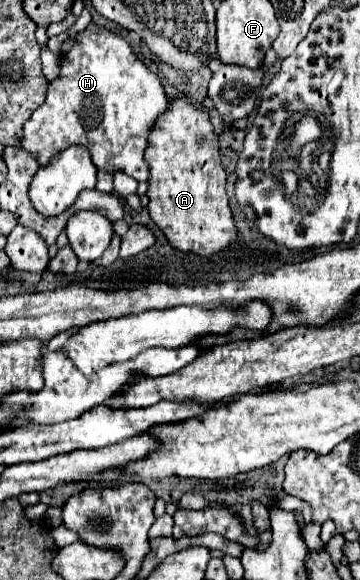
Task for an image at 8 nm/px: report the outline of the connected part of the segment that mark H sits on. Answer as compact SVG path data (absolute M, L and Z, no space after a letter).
M90 24L78 38L76 46L60 58L60 76L50 82L46 102L30 116L30 120L24 126L24 140L22 148L38 156L40 166L48 164L48 160L72 146L72 144L84 144L90 150L92 162L98 170L106 172L124 172L138 182L146 182L150 178L150 168L144 160L144 150L148 146L150 130L154 128L154 122L164 114L168 108L168 98L164 94L162 82L156 74L152 74L132 52L128 42L124 42L114 32Z

